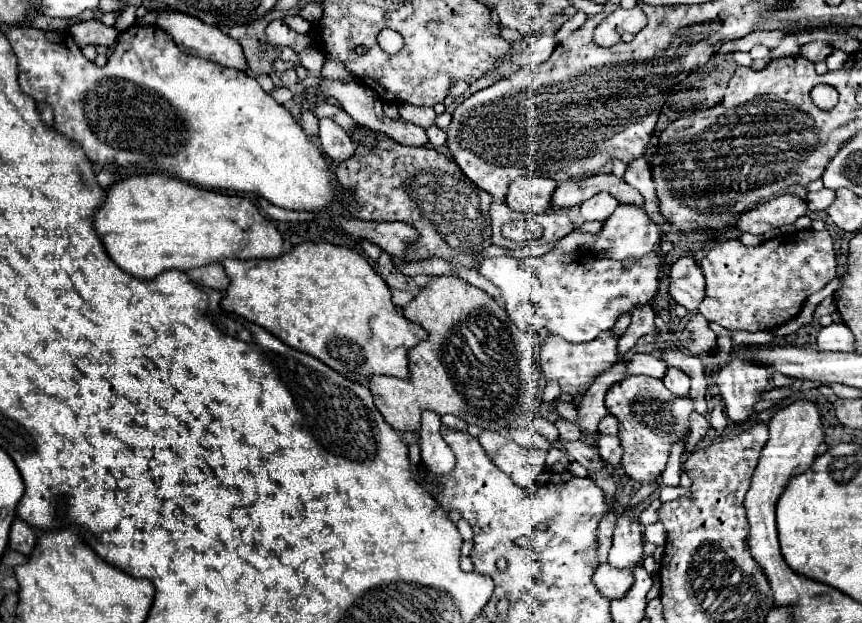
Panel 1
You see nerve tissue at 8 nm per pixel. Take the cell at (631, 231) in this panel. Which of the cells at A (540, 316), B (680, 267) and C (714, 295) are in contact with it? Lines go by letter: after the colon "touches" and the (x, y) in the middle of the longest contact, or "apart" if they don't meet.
A: touches (619, 261)
B: apart
C: apart

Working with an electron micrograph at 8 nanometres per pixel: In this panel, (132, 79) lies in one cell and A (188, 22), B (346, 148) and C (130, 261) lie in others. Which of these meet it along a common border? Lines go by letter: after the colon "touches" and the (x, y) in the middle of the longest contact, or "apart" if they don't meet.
A: touches (192, 54)
B: touches (322, 152)
C: touches (192, 183)

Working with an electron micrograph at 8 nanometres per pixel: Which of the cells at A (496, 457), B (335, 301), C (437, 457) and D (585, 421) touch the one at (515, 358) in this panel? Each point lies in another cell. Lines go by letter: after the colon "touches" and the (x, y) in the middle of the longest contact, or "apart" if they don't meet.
A: touches (494, 430)
B: touches (406, 352)
C: touches (421, 413)
D: apart

